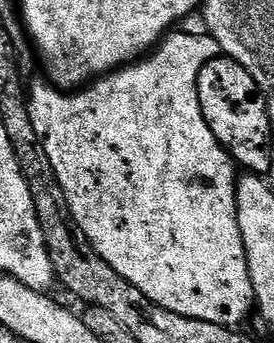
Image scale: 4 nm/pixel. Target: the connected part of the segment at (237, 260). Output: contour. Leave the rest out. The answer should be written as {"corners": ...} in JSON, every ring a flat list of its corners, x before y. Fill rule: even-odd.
{"corners":[[170,32,162,41,145,56,89,83,77,92,63,92,49,81,41,80,28,90,32,128,36,128,36,136,40,136,40,144,44,144,44,152,48,152,48,160,52,160,52,168,56,172,56,180,60,180,60,188,68,200,68,208,74,217,74,223,84,232,84,236,95,252,102,257,124,280,136,284,148,300,160,304,160,308,168,308,168,312,176,312,180,316,188,316,196,320,208,320,212,324,241,327,242,321,255,309,254,289,248,272,248,260,244,252,244,240,240,236,238,223,238,205,236,204,235,182,236,163,227,150,216,140,212,128,208,128,208,120,198,107,198,77,202,69,220,51,216,40,209,34,190,36,181,32]]}

